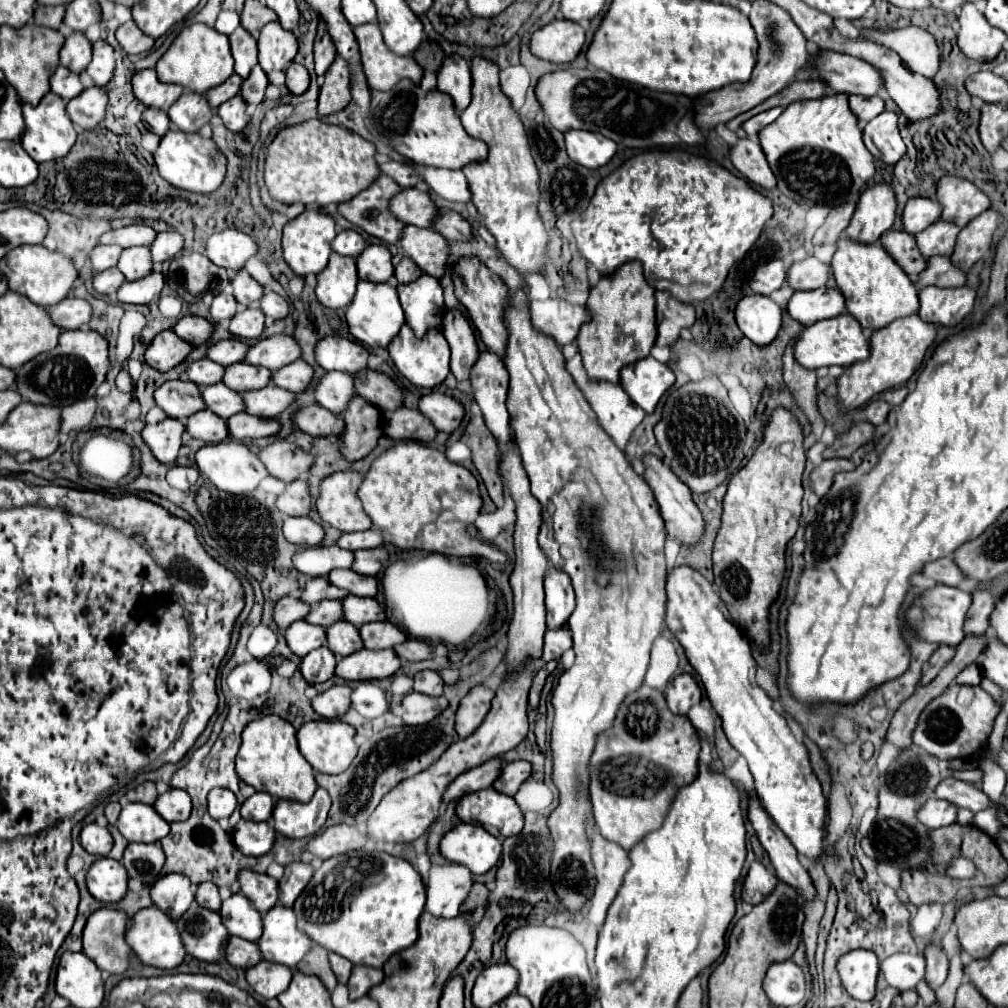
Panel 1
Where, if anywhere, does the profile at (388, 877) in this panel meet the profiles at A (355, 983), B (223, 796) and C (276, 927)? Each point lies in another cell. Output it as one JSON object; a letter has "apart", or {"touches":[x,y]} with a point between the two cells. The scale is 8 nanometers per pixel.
{"A":{"touches":[368,966]},"B":"apart","C":{"touches":[299,929]}}

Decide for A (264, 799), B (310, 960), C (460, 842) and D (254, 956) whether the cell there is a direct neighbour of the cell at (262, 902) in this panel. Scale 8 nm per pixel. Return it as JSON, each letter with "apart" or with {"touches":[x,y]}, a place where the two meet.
{"A":"apart","B":"apart","C":"apart","D":"apart"}

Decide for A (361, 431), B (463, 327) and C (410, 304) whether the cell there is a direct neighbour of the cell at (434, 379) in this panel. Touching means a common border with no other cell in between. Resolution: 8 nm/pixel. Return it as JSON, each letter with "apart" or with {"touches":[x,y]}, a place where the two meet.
{"A":"apart","B":{"touches":[449,349]},"C":{"touches":[424,334]}}

